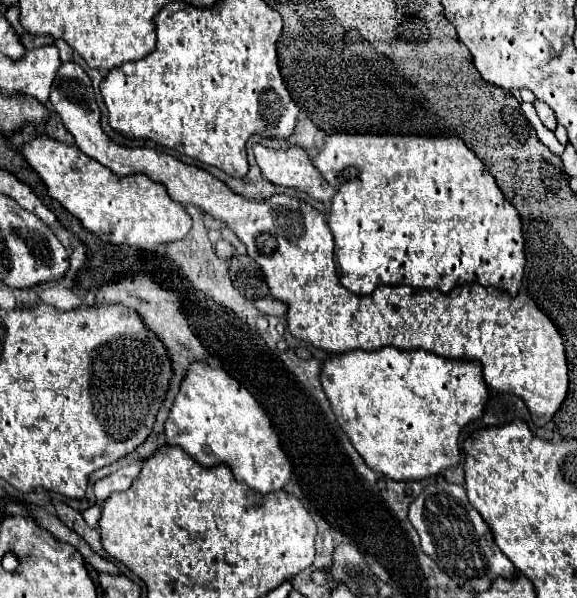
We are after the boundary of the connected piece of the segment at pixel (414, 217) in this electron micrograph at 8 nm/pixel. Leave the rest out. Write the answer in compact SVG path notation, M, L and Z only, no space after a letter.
M333 133L333 135L325 137L325 145L317 153L317 157L313 159L313 165L323 175L323 179L331 187L337 189L327 223L329 223L329 229L335 237L335 257L339 263L341 283L343 283L343 287L347 287L355 295L369 295L379 285L409 285L415 289L437 289L437 291L445 293L457 285L473 283L473 281L487 285L487 287L501 289L509 295L517 295L517 291L521 287L521 279L523 279L523 269L525 269L525 253L523 253L525 241L523 241L523 231L521 231L521 219L517 217L517 209L503 197L501 189L495 183L495 177L487 171L483 161L471 149L467 149L467 145L459 137Z

